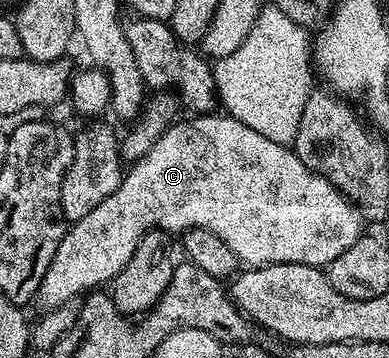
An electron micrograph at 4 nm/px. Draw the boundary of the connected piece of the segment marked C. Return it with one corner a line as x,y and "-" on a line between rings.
220,112
201,113
199,116
188,116
185,122
183,120
173,122
168,131
154,144
154,148
150,148
150,152
146,152
146,156
142,156
137,162
131,163
127,167
126,173
121,177
115,192
106,196
106,200
102,200
102,204
98,204
98,208
94,208
94,212
82,216
82,220
71,223
65,229
62,240
54,252
54,260
50,260
50,268
46,268
46,276
42,276
38,302
41,302
44,308
63,307
68,304
64,302
70,301
71,298
78,297
77,299
79,299
85,292
92,292
103,287
100,286
103,282
105,284
111,283
126,268
126,264
134,256
139,242
151,230
165,231
169,235
176,236
187,230
208,229
215,236
224,240
236,253
239,261
248,268
282,264
283,262
326,268
331,262
338,260
338,256
342,256
342,252
346,252
346,248
350,248
350,244
354,244
362,237
365,233
364,225
366,225
364,215
337,186
330,184
330,180
326,180
322,175
308,170
306,164
302,164
302,160
298,160
295,149
268,140
261,133
254,132
253,128
248,128
246,124
240,123
236,118
218,113

